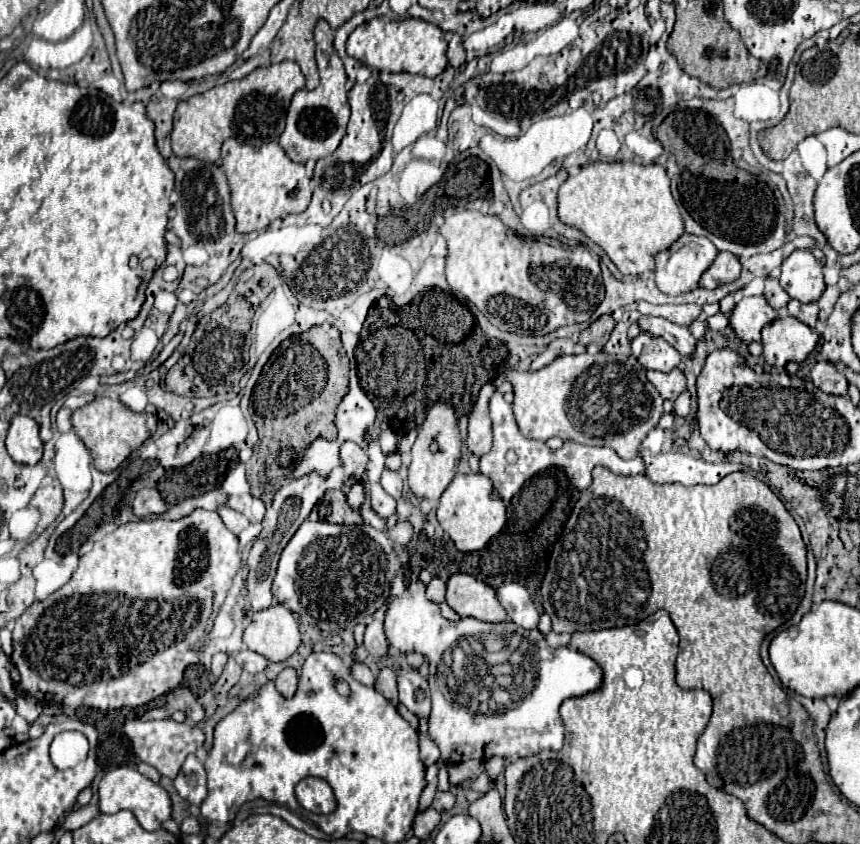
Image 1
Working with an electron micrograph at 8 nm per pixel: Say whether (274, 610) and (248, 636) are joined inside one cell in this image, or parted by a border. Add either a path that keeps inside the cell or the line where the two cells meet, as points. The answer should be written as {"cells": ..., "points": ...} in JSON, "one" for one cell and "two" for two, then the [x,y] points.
{"cells":"one","points":[[262,625]]}

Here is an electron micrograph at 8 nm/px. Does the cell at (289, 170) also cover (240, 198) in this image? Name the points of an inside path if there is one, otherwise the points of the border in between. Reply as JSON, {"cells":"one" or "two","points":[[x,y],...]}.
{"cells":"one","points":[[241,190]]}

